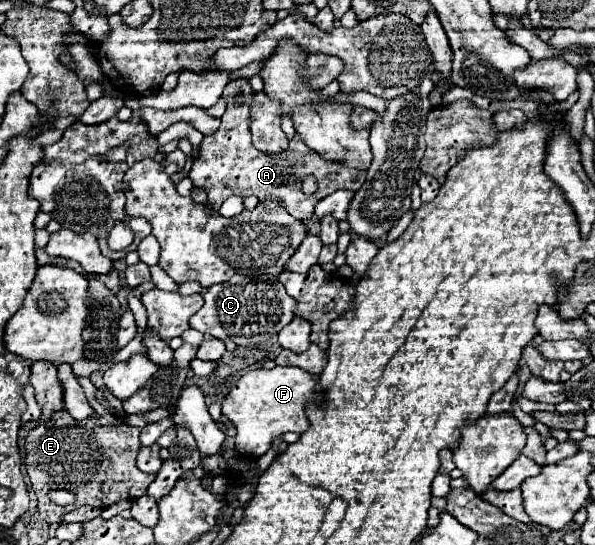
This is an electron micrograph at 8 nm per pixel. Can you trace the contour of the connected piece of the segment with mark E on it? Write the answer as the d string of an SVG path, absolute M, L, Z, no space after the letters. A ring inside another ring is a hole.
M78 378L82 388L86 388L86 396L90 404L96 408L96 420L74 420L66 410L52 414L50 420L36 424L28 438L26 438L26 468L30 476L32 490L38 498L46 496L52 486L64 484L68 490L76 494L76 502L70 506L56 506L48 500L48 506L40 506L38 502L38 514L48 524L62 522L62 516L78 506L98 506L106 508L118 500L126 498L140 498L146 494L146 488L156 478L152 474L144 474L136 468L136 456L140 450L138 428L128 428L122 418L116 418L114 414L106 412L104 406L94 398L96 386L90 382L90 378ZM98 452L98 456L96 456Z

